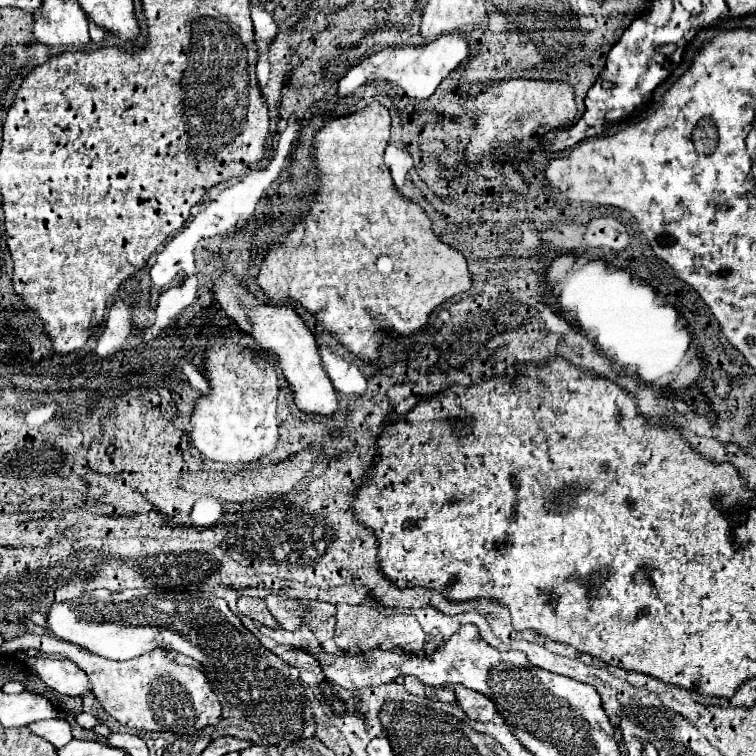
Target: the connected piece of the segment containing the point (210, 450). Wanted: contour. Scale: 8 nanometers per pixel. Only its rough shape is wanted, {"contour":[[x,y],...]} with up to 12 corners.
{"contour":[[210,338],[192,416],[208,460],[240,466],[278,440],[278,374]]}

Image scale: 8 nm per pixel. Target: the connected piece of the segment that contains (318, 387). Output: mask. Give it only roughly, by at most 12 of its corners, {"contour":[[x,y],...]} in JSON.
{"contour":[[224,272],[214,296],[276,360],[294,406],[332,418],[338,394],[292,306],[258,302]]}

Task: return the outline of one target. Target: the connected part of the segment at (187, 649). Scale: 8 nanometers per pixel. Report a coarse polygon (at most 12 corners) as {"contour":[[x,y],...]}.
{"contour":[[100,588],[48,630],[192,656],[266,744],[316,732],[298,670],[212,592]]}

